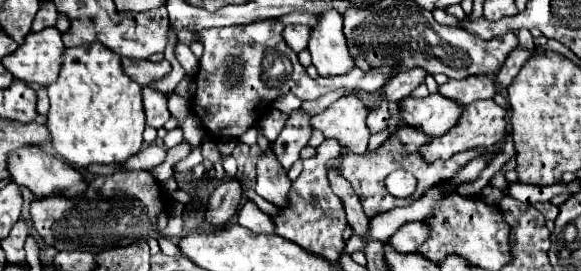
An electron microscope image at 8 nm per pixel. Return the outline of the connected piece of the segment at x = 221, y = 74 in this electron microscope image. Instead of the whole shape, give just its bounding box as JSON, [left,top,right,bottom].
[177,21,397,139]

